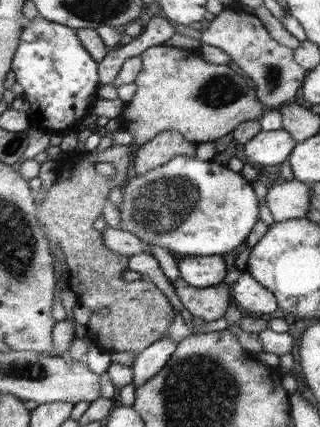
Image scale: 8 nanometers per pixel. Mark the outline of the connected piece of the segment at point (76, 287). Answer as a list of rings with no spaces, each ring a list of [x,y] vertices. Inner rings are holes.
[[[112,145],[96,155],[77,150],[67,154],[69,157],[53,165],[55,181],[38,208],[38,221],[47,229],[51,244],[60,246],[64,252],[70,268],[68,288],[75,292],[79,304],[92,310],[86,328],[94,342],[110,353],[133,352],[137,357],[142,350],[169,335],[176,311],[161,290],[145,279],[125,282],[122,273],[128,268],[128,258],[104,246],[100,235],[103,204],[111,188],[121,188],[127,182],[131,151],[129,147]],[[95,162],[112,164],[115,174],[111,178],[97,174]],[[101,308],[107,308],[107,314],[101,314]]]

